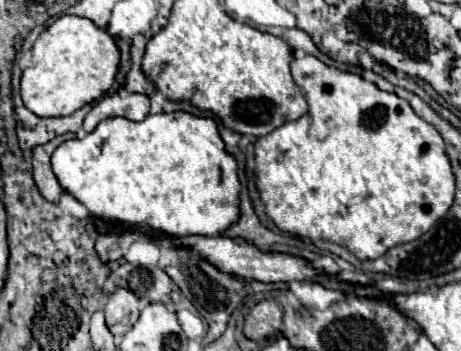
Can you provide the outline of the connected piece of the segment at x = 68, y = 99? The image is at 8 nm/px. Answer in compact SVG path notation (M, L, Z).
M60 16L32 46L32 64L22 72L20 94L36 116L70 116L84 104L98 100L112 84L120 64L116 40L88 18Z

